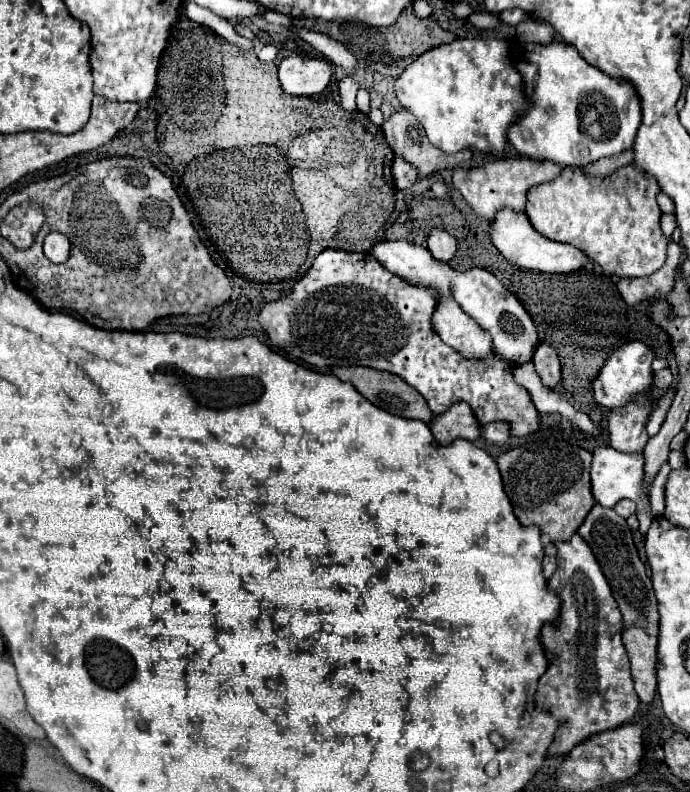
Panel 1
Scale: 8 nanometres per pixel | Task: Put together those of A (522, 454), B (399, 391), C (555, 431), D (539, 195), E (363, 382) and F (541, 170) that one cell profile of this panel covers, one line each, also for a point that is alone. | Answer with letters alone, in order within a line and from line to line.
A C
B E
D
F

